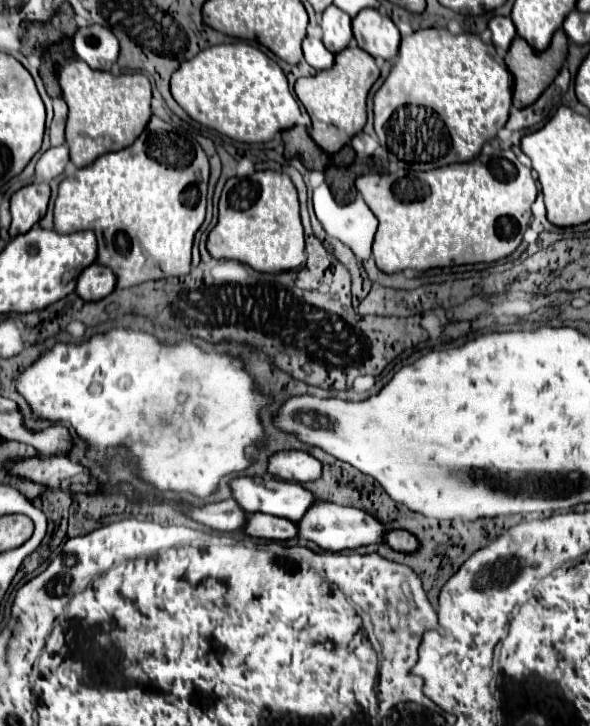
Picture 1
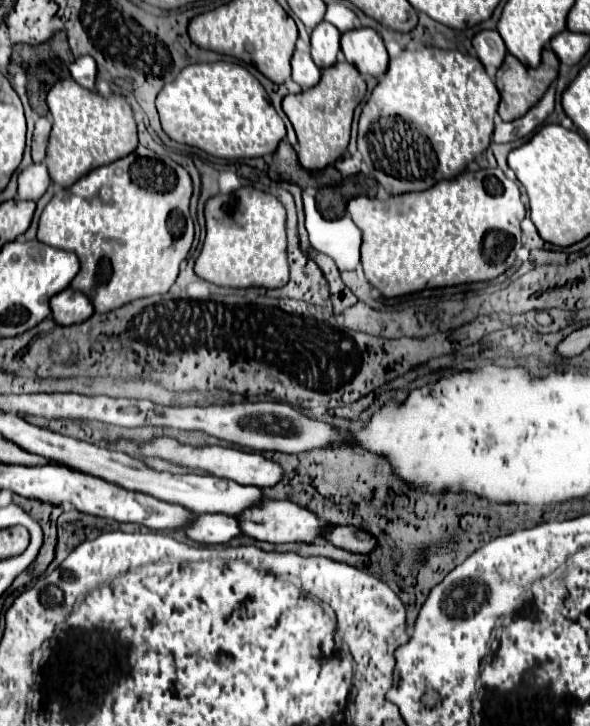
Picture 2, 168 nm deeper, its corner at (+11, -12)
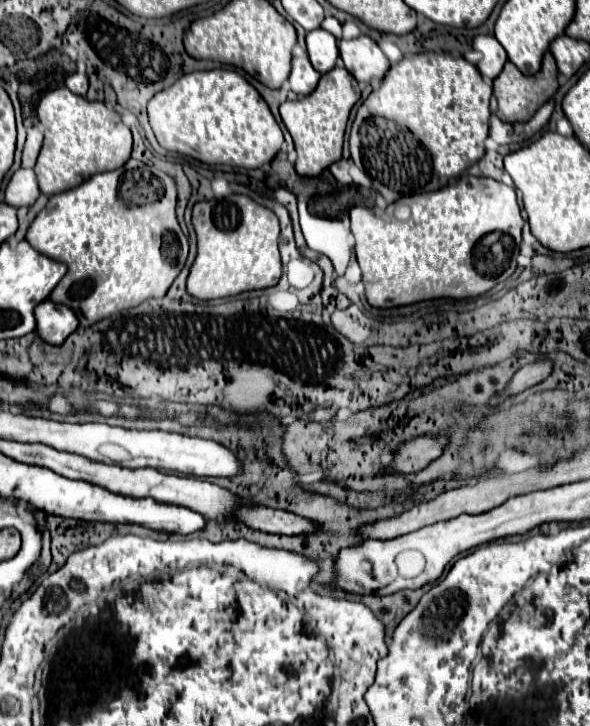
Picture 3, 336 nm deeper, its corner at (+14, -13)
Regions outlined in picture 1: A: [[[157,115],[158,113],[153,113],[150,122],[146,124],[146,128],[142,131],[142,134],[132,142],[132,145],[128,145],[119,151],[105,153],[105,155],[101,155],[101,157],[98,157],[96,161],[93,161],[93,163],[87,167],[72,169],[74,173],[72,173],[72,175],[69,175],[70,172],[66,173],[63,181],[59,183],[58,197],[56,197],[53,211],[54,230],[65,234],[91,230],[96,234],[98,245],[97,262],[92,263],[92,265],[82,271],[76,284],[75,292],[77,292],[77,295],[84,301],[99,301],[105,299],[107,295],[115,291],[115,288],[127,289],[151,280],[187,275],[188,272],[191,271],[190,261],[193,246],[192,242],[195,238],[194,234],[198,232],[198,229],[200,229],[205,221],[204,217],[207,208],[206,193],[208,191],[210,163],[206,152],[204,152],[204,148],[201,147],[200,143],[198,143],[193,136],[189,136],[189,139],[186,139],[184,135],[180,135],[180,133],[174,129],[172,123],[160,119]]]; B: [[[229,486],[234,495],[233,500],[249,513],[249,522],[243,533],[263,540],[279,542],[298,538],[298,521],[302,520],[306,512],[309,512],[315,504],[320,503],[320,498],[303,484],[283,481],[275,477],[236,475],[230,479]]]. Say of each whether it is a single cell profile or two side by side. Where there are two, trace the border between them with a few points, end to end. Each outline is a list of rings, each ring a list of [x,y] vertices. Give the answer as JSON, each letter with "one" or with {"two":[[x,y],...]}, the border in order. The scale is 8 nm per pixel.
{"A":{"two":[[97,262],[113,270],[116,287]]},"B":{"two":[[249,514],[251,512],[263,512],[275,516],[284,516],[297,524]]}}

